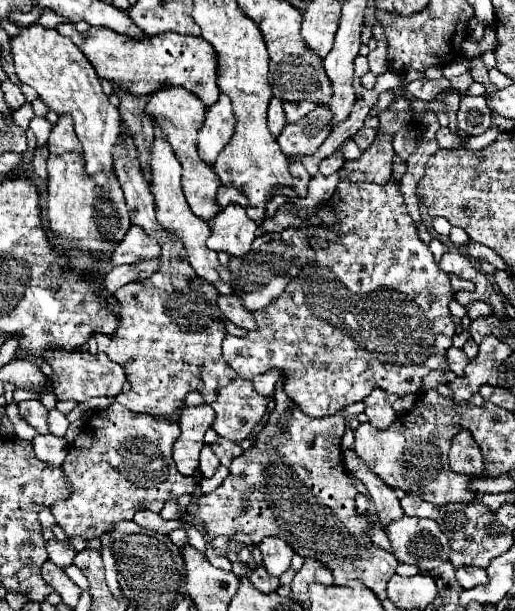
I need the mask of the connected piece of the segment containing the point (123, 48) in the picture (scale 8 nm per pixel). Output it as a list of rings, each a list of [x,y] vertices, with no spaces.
[[[72,23],[58,25],[58,33],[72,39],[72,43],[86,55],[86,59],[96,69],[98,77],[108,79],[112,85],[132,93],[132,95],[152,95],[166,85],[186,87],[196,95],[206,107],[214,105],[220,89],[216,83],[216,51],[202,37],[188,37],[176,33],[162,33],[150,39],[130,39],[110,29],[90,29],[88,33],[78,33]]]

